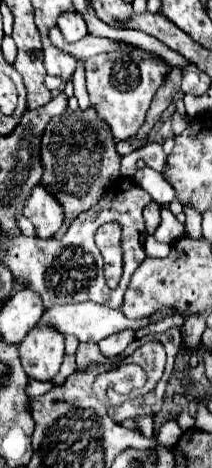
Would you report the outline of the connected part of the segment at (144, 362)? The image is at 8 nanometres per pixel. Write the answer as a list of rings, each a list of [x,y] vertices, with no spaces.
[[[157,341],[145,343],[143,347],[139,347],[127,359],[131,359],[132,363],[134,362],[135,365],[145,369],[148,377],[147,391],[151,391],[157,385],[157,381],[161,379],[163,369],[165,369],[165,349],[163,349],[163,345],[157,343]]]

